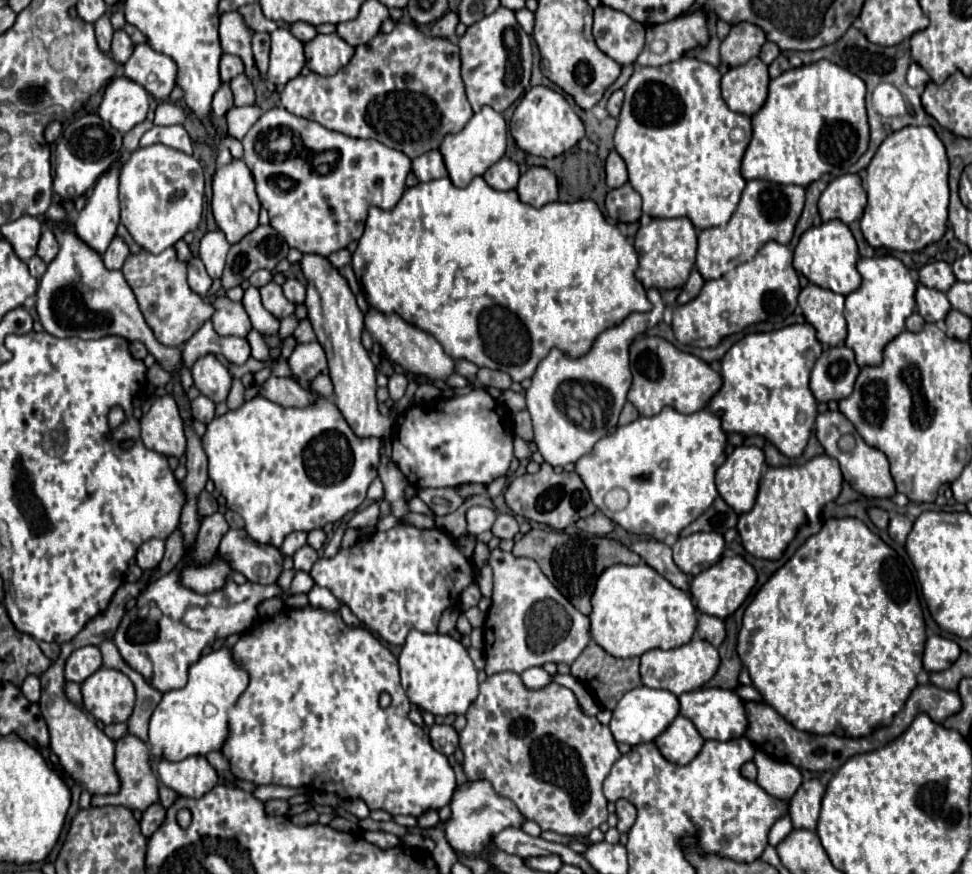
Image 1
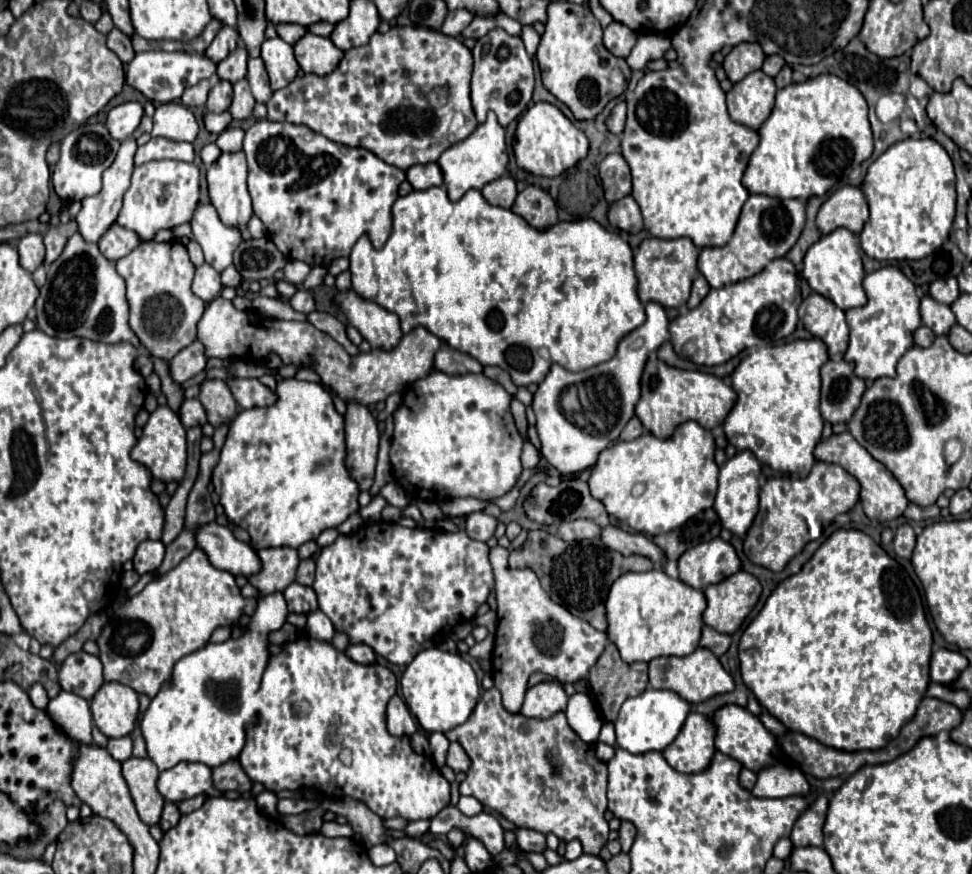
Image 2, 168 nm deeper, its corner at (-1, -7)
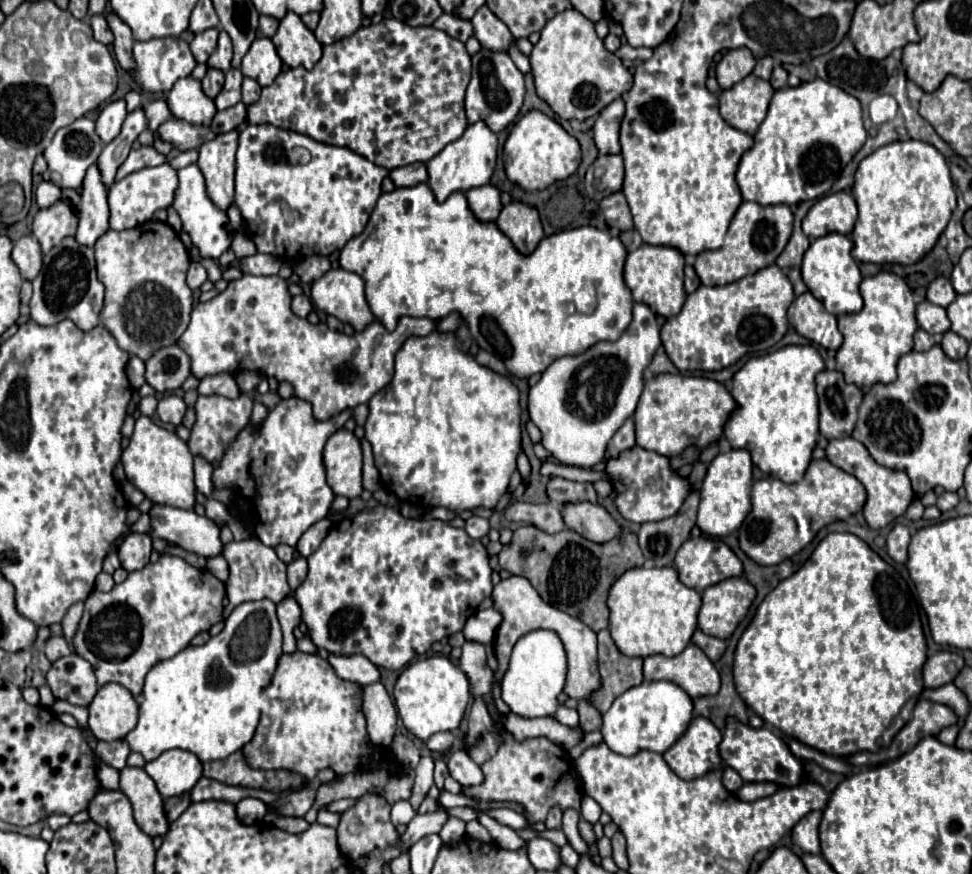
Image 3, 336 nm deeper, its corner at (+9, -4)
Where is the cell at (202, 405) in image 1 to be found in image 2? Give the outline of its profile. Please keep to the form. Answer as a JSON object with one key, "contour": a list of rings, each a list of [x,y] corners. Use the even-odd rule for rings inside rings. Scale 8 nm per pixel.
{"contour":[[[184,399],[178,409],[178,415],[180,415],[180,421],[186,429],[196,427],[196,425],[202,427],[206,423],[206,413],[204,413],[204,407],[198,399]]]}

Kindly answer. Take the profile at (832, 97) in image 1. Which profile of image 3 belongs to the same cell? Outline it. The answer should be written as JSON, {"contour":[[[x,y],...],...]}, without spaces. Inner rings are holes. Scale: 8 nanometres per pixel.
{"contour":[[[820,78],[804,82],[796,88],[780,88],[774,92],[768,114],[754,134],[754,146],[742,154],[736,172],[736,182],[740,186],[742,198],[758,204],[798,204],[824,196],[864,142],[866,128],[862,124],[860,102],[842,88],[836,88],[834,84],[828,84]]]}

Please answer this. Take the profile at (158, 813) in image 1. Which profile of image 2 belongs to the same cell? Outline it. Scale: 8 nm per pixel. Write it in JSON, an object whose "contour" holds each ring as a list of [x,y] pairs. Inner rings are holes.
{"contour":[[[168,801],[168,803],[164,805],[164,813],[162,813],[162,819],[160,819],[160,827],[162,827],[162,831],[172,829],[172,827],[178,823],[180,817],[182,817],[182,813],[178,811],[178,805]]]}

